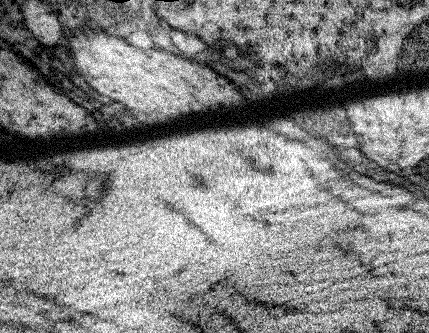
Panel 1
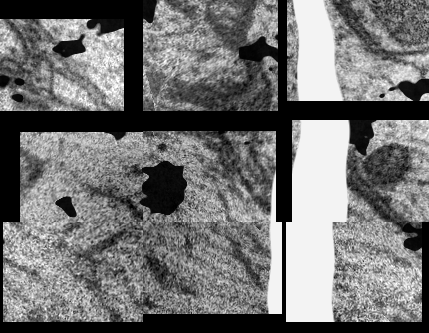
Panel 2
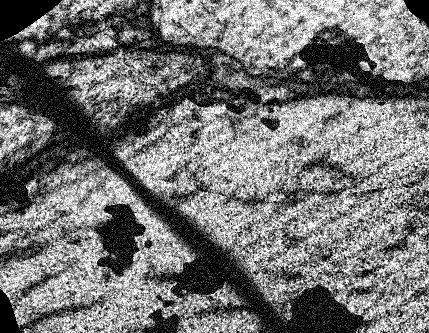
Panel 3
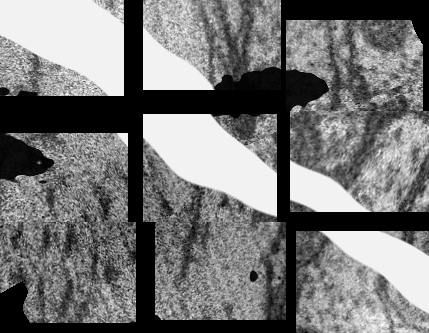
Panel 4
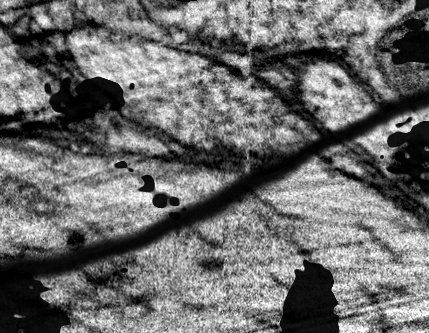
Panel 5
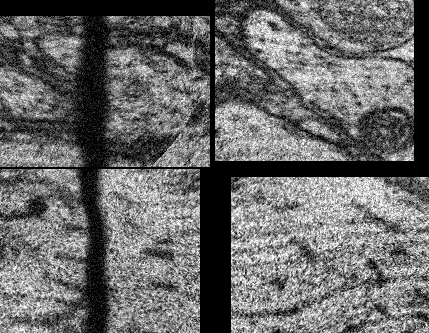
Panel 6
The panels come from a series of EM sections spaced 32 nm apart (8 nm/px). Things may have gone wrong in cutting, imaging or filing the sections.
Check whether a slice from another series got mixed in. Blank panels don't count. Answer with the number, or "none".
none

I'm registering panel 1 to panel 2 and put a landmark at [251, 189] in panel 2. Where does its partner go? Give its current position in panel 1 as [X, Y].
[372, 177]

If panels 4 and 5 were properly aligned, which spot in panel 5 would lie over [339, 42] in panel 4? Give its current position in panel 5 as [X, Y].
[166, 35]

